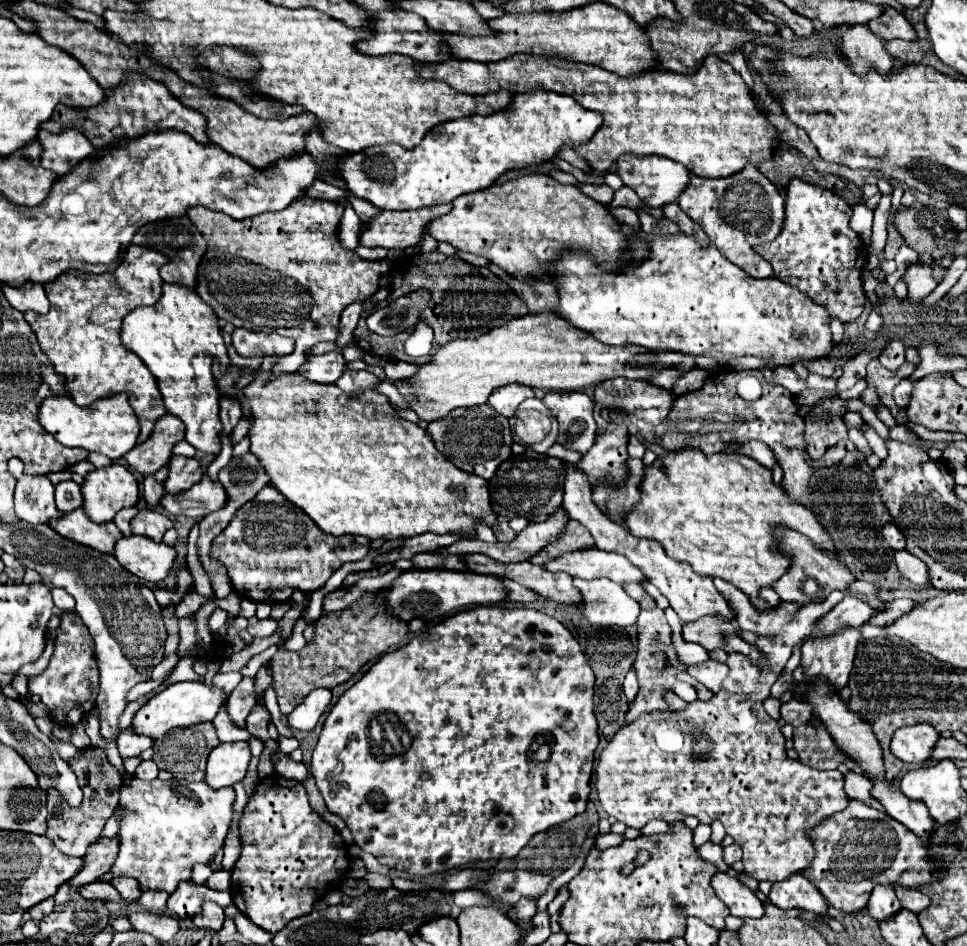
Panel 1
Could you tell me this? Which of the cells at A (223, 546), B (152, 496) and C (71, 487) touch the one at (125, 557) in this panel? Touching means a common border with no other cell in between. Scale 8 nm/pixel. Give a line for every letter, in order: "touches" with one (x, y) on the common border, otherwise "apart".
A: apart
B: apart
C: apart

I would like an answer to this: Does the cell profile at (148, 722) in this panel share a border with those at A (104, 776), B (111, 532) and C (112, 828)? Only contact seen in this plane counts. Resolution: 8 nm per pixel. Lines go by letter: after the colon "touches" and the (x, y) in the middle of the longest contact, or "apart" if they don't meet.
A: apart
B: apart
C: apart

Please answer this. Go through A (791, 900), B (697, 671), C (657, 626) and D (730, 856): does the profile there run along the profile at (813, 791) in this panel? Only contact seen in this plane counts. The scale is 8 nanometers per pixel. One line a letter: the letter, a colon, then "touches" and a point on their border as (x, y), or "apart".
A: touches (786, 877)
B: touches (724, 679)
C: touches (648, 713)
D: touches (741, 849)

